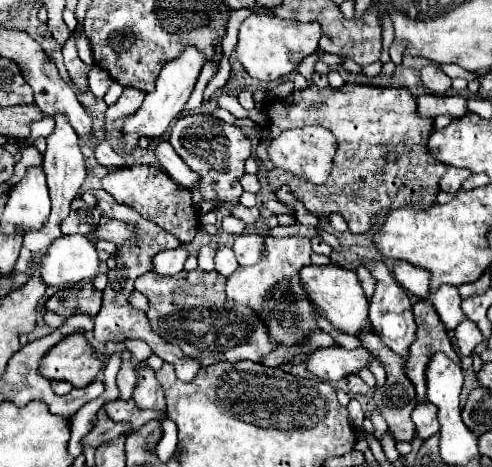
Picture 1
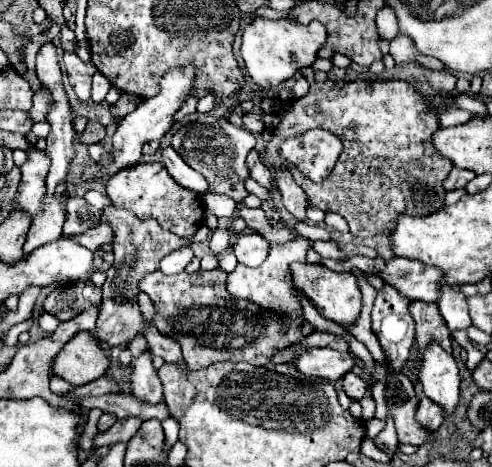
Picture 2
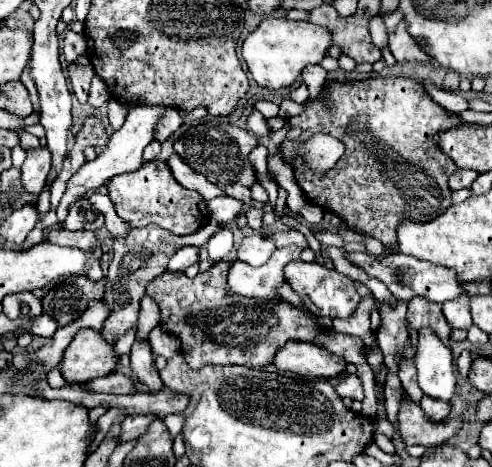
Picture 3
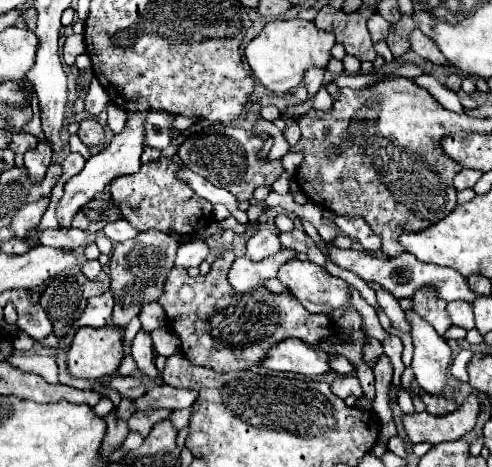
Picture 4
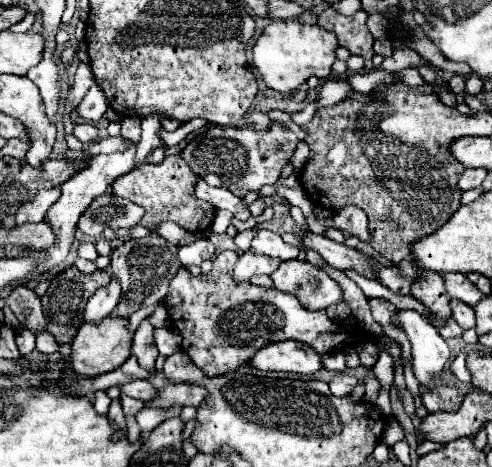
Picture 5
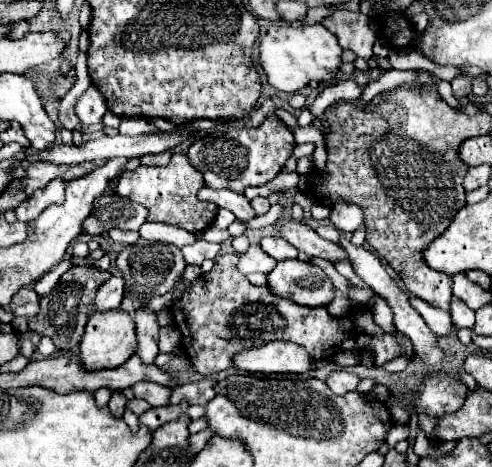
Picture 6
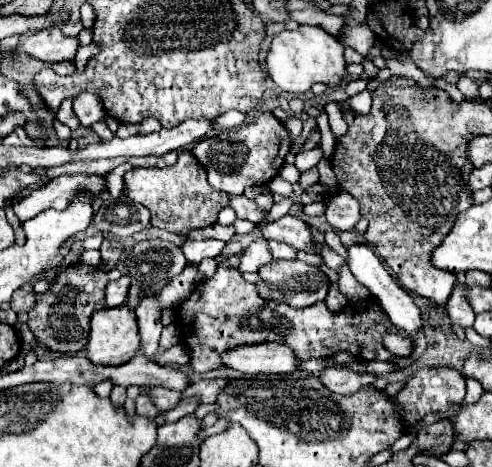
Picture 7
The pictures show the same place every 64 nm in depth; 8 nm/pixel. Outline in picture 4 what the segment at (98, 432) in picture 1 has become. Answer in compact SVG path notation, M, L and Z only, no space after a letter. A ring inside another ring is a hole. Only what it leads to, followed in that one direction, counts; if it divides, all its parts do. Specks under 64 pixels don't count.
M144 410L144 412L136 412L128 420L128 428L140 432L146 438L148 432L152 430L152 426L156 422L160 422L160 420L166 420L170 414L172 414L172 410Z

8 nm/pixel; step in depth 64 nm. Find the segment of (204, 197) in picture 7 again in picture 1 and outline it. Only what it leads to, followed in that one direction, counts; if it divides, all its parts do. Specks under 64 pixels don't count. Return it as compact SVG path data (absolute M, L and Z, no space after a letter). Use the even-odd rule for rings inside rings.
M132 164L128 168L118 168L102 178L102 188L118 202L134 208L144 218L156 222L166 232L178 236L182 244L192 242L200 228L198 210L192 202L192 192L188 188L180 188L160 166L156 164Z

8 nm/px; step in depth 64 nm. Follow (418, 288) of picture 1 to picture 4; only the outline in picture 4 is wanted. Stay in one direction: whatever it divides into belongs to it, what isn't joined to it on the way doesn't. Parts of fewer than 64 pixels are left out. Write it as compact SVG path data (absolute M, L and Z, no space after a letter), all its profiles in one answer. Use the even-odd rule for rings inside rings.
M326 242L326 252L328 252L330 262L336 264L338 268L350 270L366 282L378 282L384 290L388 290L396 298L410 298L418 288L432 286L438 290L438 296L446 302L450 302L450 300L466 300L466 302L476 300L476 294L468 288L468 282L460 272L456 272L452 268L440 268L436 264L424 264L408 252L404 252L398 258L378 258L366 250L342 250L342 248L334 246L332 242Z

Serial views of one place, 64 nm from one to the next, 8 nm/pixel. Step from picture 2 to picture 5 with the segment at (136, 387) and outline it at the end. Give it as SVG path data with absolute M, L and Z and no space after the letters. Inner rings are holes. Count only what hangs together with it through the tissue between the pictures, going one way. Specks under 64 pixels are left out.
M142 320L138 330L134 332L132 354L138 358L138 364L146 370L154 368L154 360L158 358L158 348L154 344L154 326L148 320Z

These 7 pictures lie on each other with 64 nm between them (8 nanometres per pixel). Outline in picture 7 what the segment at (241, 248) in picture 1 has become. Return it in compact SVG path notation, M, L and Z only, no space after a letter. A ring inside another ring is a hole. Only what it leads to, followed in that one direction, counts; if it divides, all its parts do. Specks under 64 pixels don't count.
M270 240L270 252L274 258L284 258L284 260L296 258L296 248L292 248L284 242L278 242L278 240Z

